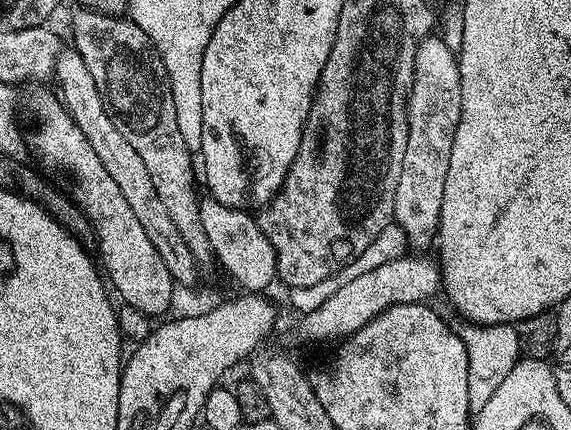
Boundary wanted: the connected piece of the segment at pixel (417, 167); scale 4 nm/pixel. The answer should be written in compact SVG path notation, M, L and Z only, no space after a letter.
M429 35L419 42L414 55L414 79L408 87L406 98L408 111L408 138L406 139L406 156L402 158L402 175L398 178L398 191L394 195L394 211L392 212L395 224L402 227L402 231L408 236L408 244L413 250L424 251L428 244L435 242L440 228L440 212L442 211L442 191L446 191L446 171L450 171L450 147L454 147L454 131L458 131L458 119L462 115L462 79L460 78L460 63L457 54L450 47L446 47L443 37Z

